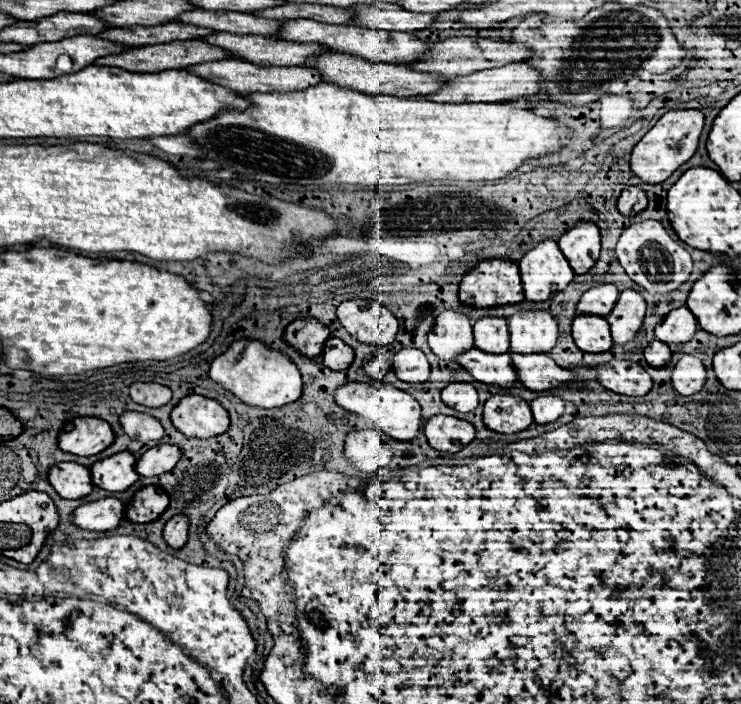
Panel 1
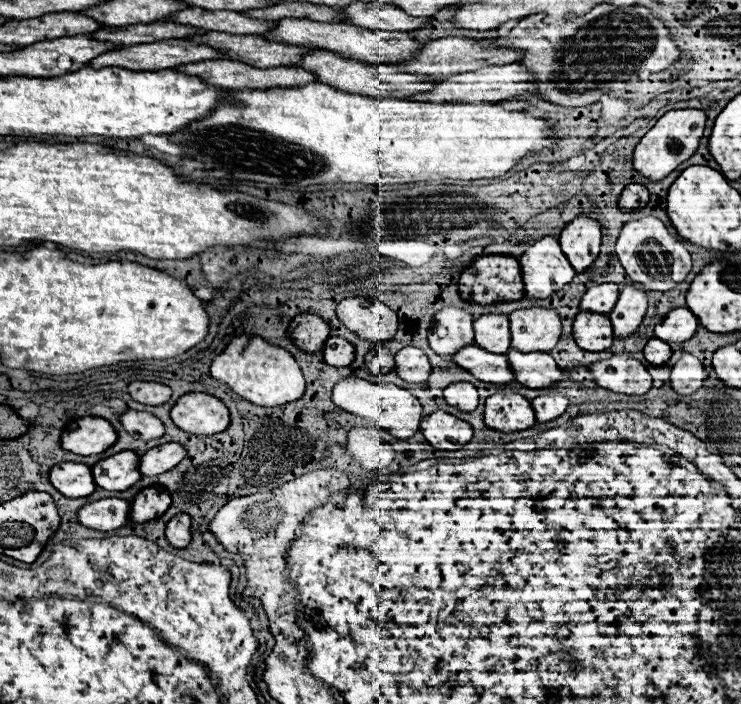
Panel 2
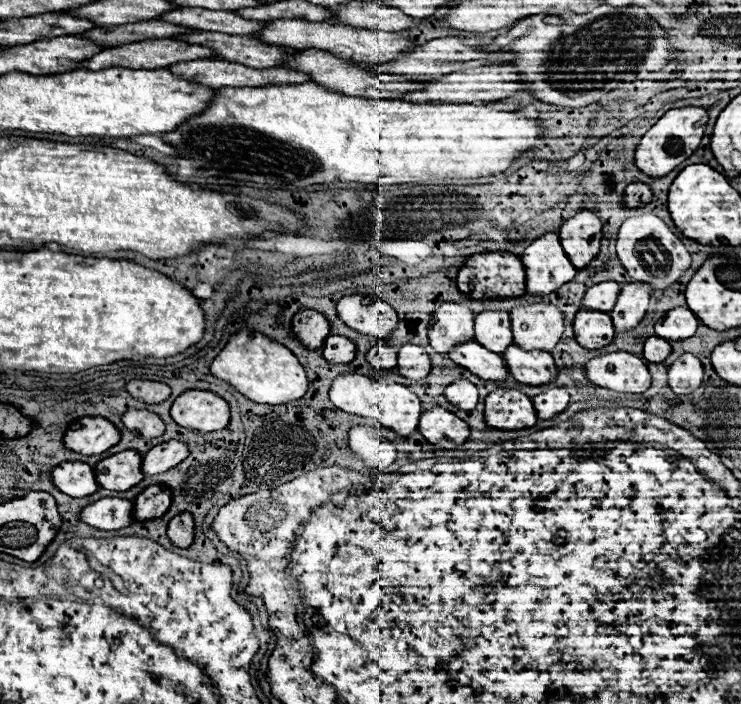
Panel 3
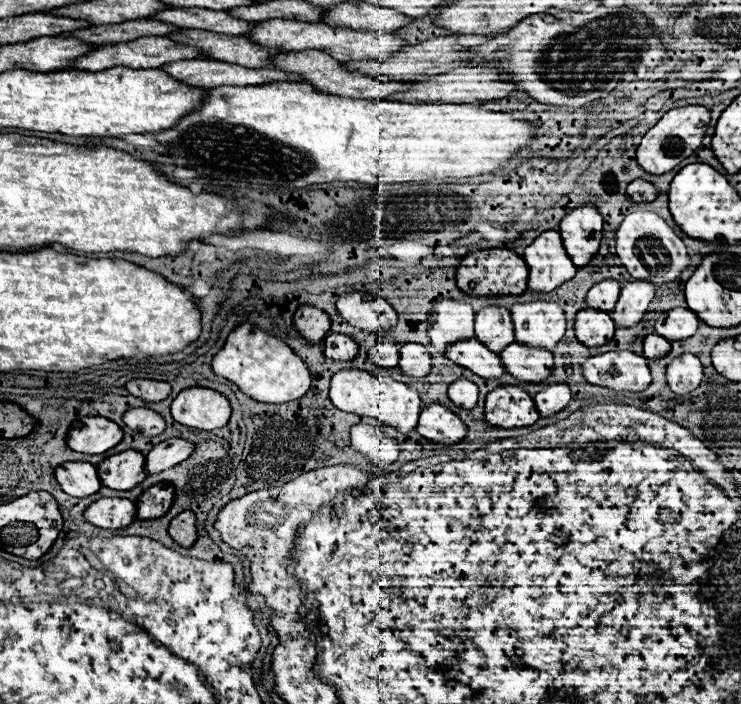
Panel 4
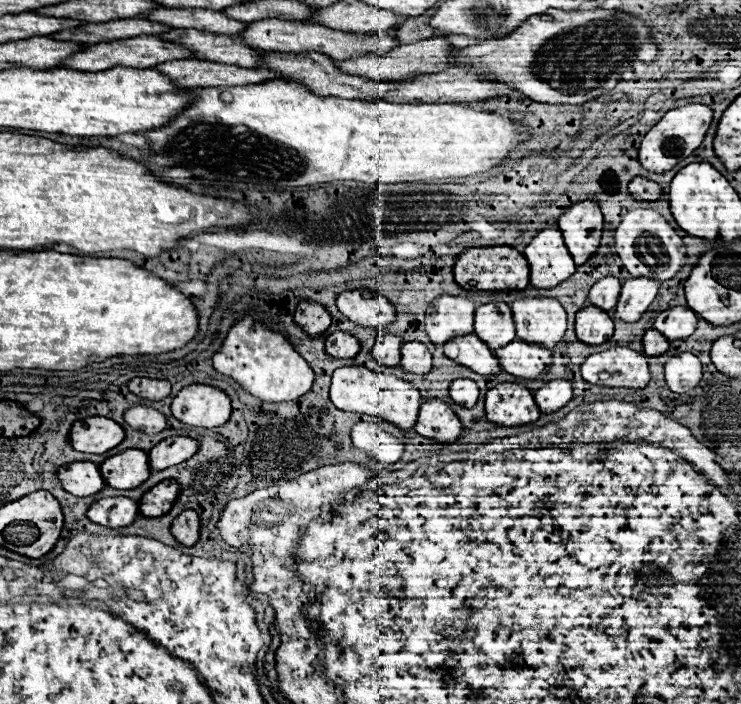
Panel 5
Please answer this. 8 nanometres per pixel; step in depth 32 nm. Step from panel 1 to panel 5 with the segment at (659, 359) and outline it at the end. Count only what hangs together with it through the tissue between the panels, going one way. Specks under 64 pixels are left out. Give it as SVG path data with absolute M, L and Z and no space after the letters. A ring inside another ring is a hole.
M648 328L642 336L642 342L644 342L644 354L646 356L658 356L658 354L664 354L668 350L668 340L656 332L654 328Z

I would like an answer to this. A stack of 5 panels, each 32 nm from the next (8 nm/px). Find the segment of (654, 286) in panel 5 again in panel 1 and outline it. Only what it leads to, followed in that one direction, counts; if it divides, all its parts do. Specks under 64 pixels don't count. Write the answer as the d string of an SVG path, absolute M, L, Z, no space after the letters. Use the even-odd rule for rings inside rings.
M632 288L622 290L614 310L608 314L614 342L626 344L628 340L632 340L642 326L644 314L646 314L646 300L642 298L642 294Z

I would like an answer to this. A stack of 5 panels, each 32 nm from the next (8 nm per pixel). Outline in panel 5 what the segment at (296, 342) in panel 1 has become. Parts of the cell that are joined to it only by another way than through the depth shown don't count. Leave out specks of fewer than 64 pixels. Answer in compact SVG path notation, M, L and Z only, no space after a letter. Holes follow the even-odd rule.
M300 300L300 304L296 306L296 314L294 320L298 322L298 326L310 334L310 336L320 336L332 322L330 312L316 302L310 300Z

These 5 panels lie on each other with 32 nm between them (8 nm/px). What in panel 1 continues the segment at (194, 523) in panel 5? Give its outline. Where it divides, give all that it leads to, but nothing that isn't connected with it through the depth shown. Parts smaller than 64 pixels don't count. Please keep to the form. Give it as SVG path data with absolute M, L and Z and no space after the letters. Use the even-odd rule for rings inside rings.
M178 514L174 518L170 518L164 526L164 540L168 542L168 546L172 548L182 548L188 542L188 516Z

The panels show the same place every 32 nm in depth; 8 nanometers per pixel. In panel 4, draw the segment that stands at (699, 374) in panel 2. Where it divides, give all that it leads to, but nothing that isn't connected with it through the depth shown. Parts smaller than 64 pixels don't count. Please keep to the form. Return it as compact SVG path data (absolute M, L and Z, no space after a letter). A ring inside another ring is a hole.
M690 352L674 358L666 366L666 380L668 380L670 390L676 394L688 394L688 392L696 390L702 382L700 360Z

